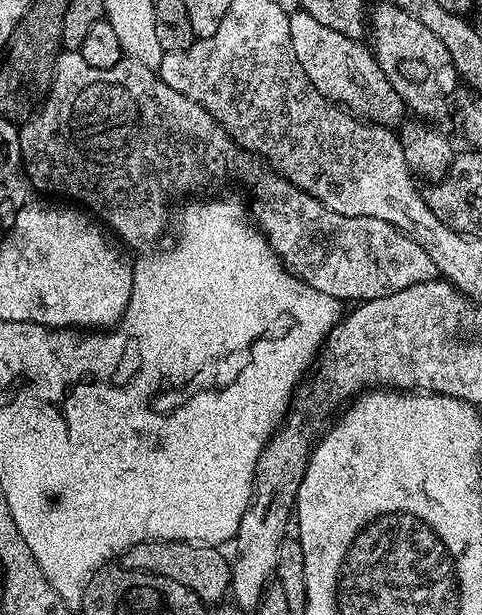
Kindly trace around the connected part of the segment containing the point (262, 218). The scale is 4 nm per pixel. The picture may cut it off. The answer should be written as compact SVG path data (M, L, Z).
M62 51L57 56L53 84L45 100L20 126L19 147L25 176L34 189L45 195L62 193L65 199L78 197L82 201L78 202L94 218L104 222L130 250L156 246L153 244L160 239L161 232L168 225L170 228L169 204L176 197L192 189L201 189L212 181L238 177L241 181L249 181L253 188L252 220L268 237L269 246L282 265L315 287L315 291L323 291L323 295L331 295L342 303L360 303L395 295L395 291L403 291L403 287L432 281L438 276L431 255L401 229L383 223L383 219L339 215L331 211L331 207L323 207L319 199L292 185L280 173L262 167L208 111L199 107L199 103L187 99L187 95L179 95L179 91L171 91L171 87L163 83L160 72L151 65L122 59L115 67L100 69L90 67L79 51Z

